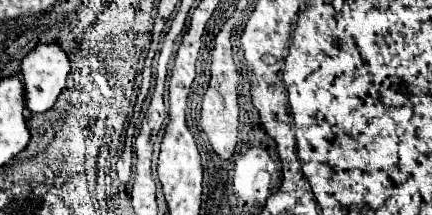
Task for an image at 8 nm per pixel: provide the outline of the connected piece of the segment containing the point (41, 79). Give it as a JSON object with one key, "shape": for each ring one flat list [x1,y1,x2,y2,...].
{"shape":[[38,45,22,61,26,107,32,113,46,113,66,87,70,61,60,45]]}

